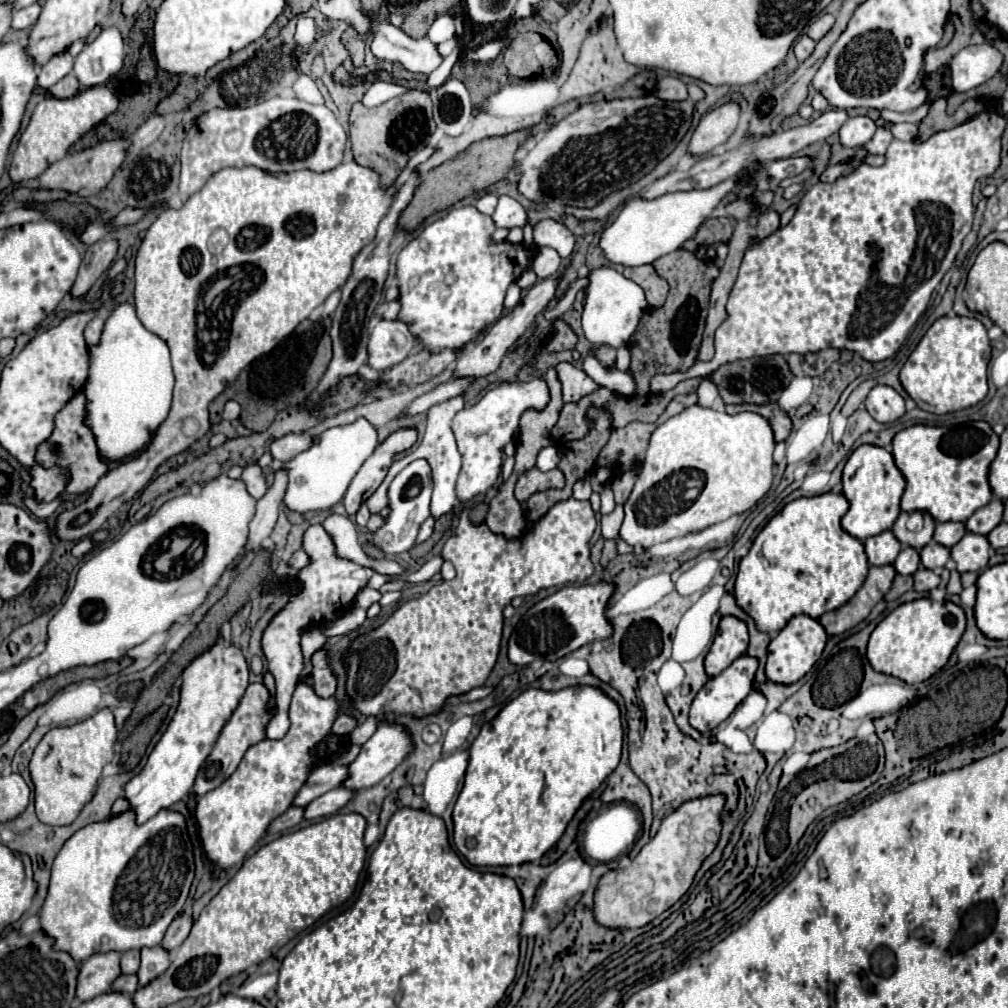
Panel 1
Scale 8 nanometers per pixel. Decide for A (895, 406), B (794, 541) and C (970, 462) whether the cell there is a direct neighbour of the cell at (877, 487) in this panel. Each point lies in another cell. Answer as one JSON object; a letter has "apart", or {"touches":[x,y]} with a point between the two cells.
{"A":"apart","B":{"touches":[843,516]},"C":{"touches":[903,478]}}

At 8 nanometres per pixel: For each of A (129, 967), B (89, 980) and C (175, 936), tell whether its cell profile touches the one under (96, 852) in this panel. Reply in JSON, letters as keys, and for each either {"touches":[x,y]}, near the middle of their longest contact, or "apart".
{"A":{"touches":[129,950]},"B":{"touches":[99,952]},"C":{"touches":[167,929]}}

